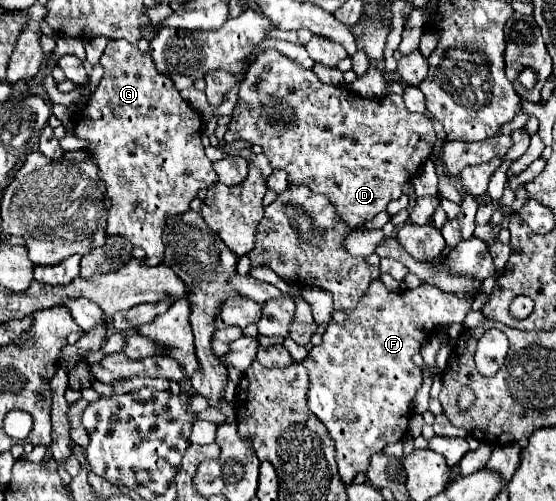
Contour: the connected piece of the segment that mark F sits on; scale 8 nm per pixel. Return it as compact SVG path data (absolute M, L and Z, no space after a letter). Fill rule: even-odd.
M372 280L370 282L370 288L366 290L366 294L362 296L362 300L358 302L358 306L352 310L352 312L334 312L332 314L332 322L328 324L326 332L322 334L322 344L320 346L314 346L306 360L302 362L308 370L308 376L310 376L310 388L308 388L308 408L314 416L318 416L318 420L328 428L328 434L330 438L336 442L336 464L338 464L338 474L340 474L340 480L344 484L350 484L354 480L354 476L358 472L366 472L368 468L368 460L374 452L382 452L382 448L390 442L398 442L406 436L408 432L408 420L410 420L410 406L412 406L412 400L416 396L416 390L418 386L422 384L422 370L412 362L412 356L420 352L420 346L428 340L428 336L438 330L441 326L450 324L462 324L466 314L470 312L472 308L472 298L466 296L466 298L460 298L460 296L454 296L454 294L448 294L448 292L442 292L438 290L434 284L428 284L428 282L422 282L418 288L414 290L404 290L404 292L390 292L384 288L384 284L380 280Z

